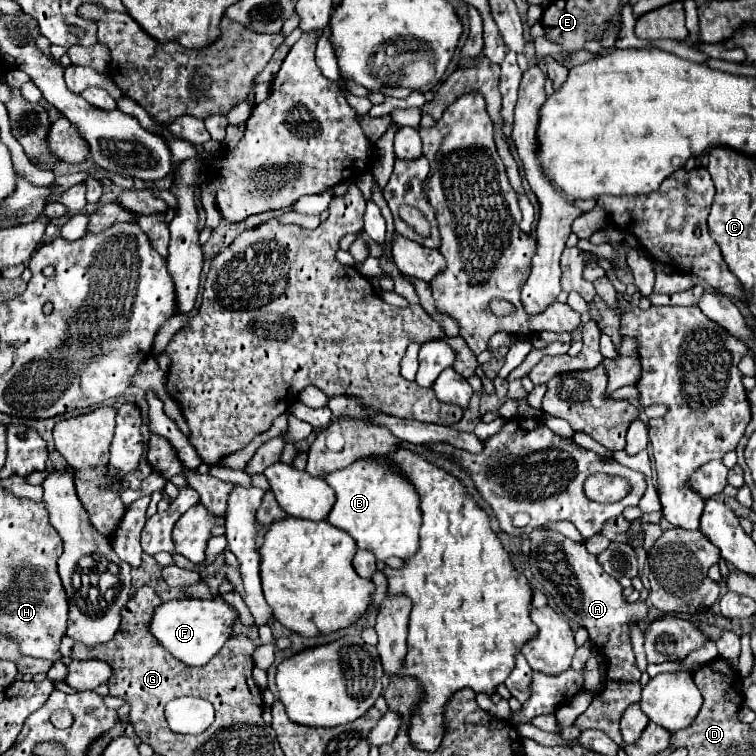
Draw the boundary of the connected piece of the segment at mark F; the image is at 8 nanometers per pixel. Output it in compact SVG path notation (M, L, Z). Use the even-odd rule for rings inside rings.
M177 599L163 603L157 607L151 619L151 633L159 639L159 643L169 649L177 659L187 665L205 665L213 655L221 651L225 641L233 633L233 623L237 619L237 611L229 607L223 599Z

